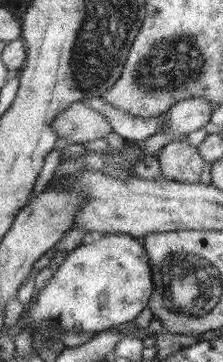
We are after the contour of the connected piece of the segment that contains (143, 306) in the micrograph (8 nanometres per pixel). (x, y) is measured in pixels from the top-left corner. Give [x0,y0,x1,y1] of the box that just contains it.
[24,234,155,343]

